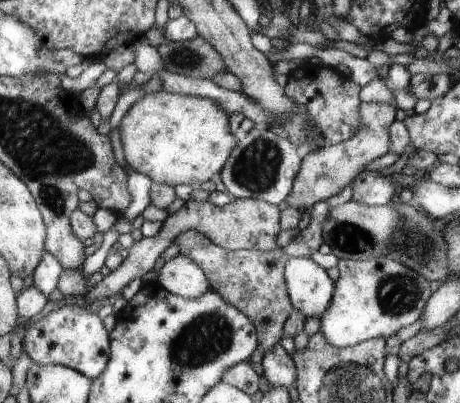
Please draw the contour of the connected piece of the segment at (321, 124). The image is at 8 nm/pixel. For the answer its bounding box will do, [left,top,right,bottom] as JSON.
[285,62,360,145]

